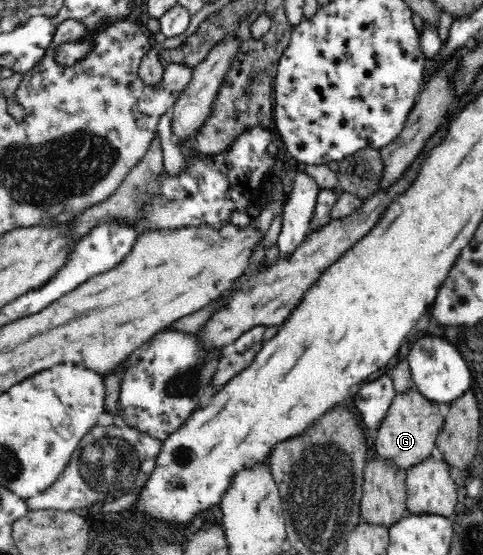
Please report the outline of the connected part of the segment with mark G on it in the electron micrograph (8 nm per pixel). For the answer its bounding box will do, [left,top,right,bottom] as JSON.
[372,388,444,471]

